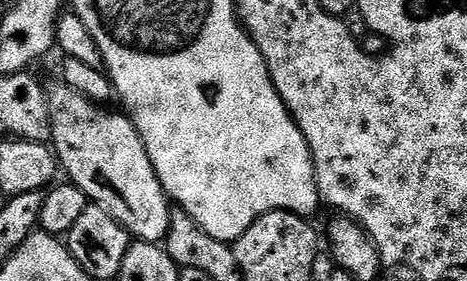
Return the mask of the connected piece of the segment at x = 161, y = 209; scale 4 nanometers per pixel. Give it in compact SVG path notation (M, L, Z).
M62 81L51 84L48 82L45 90L51 106L53 147L62 168L71 174L70 182L80 187L104 212L129 225L132 236L145 243L162 244L163 238L171 231L173 203L147 151L142 133L135 127L135 122L118 110L107 111L111 109L85 98Z

